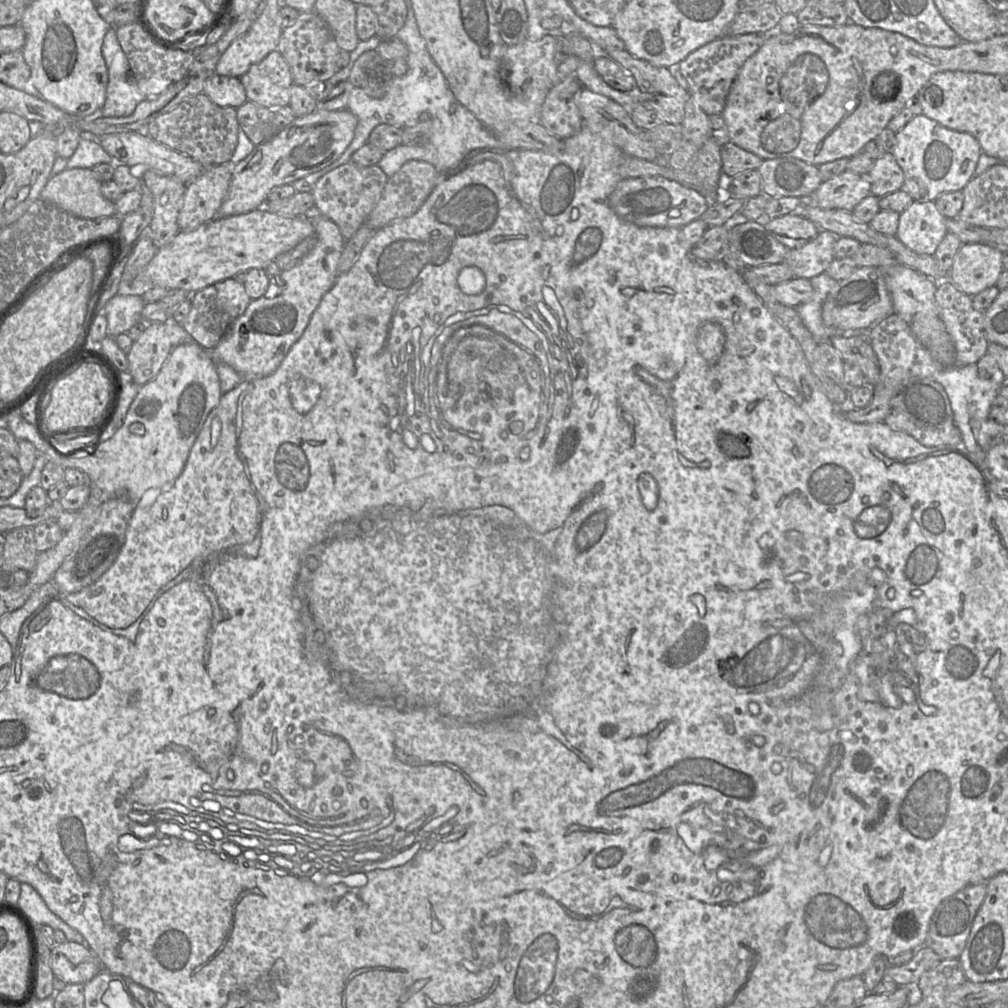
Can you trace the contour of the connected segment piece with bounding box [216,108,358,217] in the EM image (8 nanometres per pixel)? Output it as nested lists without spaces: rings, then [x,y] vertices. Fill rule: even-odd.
[[[347,108],[338,111],[317,109],[308,115],[296,117],[289,126],[257,145],[245,159],[233,166],[230,186],[216,217],[245,214],[263,207],[275,187],[291,184],[332,164],[341,157],[352,142],[357,125],[357,117]]]

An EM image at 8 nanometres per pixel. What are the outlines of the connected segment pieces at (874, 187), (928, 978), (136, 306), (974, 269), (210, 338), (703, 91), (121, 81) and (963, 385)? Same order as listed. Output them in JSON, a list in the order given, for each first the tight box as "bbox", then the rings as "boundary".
[{"bbox":[865,152,904,198],"boundary":[[[891,152],[874,160],[874,165],[865,178],[871,185],[870,195],[878,198],[901,190],[904,184],[903,170]]]},{"bbox":[917,959,966,997],"boundary":[[[945,959],[921,975],[917,984],[922,997],[930,995],[935,986],[953,988],[966,981],[961,962],[958,959]]]},{"bbox":[104,294,145,337],"boundary":[[[117,294],[104,307],[107,318],[107,335],[117,337],[127,332],[142,319],[145,302],[140,295]]]},{"bbox":[948,243,1004,297],"boundary":[[[986,243],[962,244],[954,257],[948,280],[973,297],[996,285],[1003,272],[1004,254]]]},{"bbox":[181,278,251,351],"boundary":[[[229,278],[193,293],[191,302],[191,310],[181,324],[195,342],[203,349],[211,351],[217,346],[233,322],[243,315],[251,299],[246,293],[243,283]]]},{"bbox":[678,34,770,115],"boundary":[[[743,34],[721,36],[688,55],[678,65],[678,70],[688,83],[691,99],[708,115],[721,114],[731,85],[744,62],[764,43],[770,34]]]},{"bbox":[100,26,148,117],"boundary":[[[111,26],[104,37],[102,54],[108,69],[109,82],[106,100],[100,112],[103,117],[129,116],[148,97],[131,76],[129,62],[118,41],[115,27]]]},{"bbox":[931,364,1005,472],"boundary":[[[976,364],[945,368],[934,374],[931,379],[942,385],[949,398],[954,424],[962,435],[962,448],[986,472],[985,457],[988,450],[1004,442],[1005,425],[994,421],[989,416],[991,404],[1003,384],[981,379]]]}]

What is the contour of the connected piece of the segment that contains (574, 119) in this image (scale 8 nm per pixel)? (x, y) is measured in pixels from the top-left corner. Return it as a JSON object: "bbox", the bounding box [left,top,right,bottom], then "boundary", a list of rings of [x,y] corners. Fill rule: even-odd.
{"bbox":[539,74,584,139],"boundary":[[[575,74],[567,76],[550,89],[541,106],[539,122],[559,139],[574,136],[584,127],[575,101],[581,87]]]}

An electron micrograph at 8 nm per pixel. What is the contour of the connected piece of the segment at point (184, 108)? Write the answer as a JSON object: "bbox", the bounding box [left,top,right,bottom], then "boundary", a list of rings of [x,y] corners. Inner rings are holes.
{"bbox":[145,93,238,167],"boundary":[[[204,93],[185,98],[145,128],[145,133],[153,140],[193,158],[205,167],[230,163],[238,144],[238,131],[237,108],[220,107]]]}

